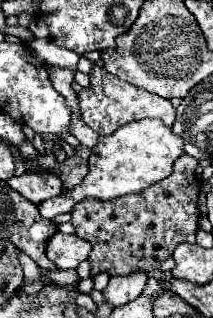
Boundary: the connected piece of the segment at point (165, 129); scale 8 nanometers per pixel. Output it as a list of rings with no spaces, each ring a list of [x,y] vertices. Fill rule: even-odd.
[[[135,120],[111,136],[99,136],[97,144],[93,146],[93,154],[89,156],[89,174],[85,176],[83,184],[75,186],[65,196],[59,196],[55,200],[45,200],[37,206],[39,214],[43,218],[55,218],[57,214],[71,212],[71,208],[85,200],[85,198],[97,198],[97,200],[113,200],[117,196],[143,192],[145,188],[153,186],[155,182],[167,178],[173,172],[173,162],[183,156],[183,138],[175,136],[169,126],[165,126],[161,120]]]

